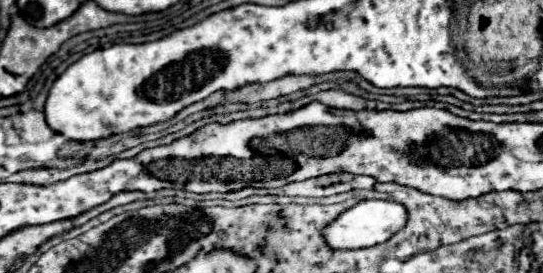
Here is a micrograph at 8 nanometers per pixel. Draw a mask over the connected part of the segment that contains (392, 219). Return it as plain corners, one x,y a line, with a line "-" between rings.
363,200
353,208
345,210
329,228
325,228
325,240
331,248
369,248
375,244
387,242
393,234
397,234
407,224
407,208
399,202
391,200

